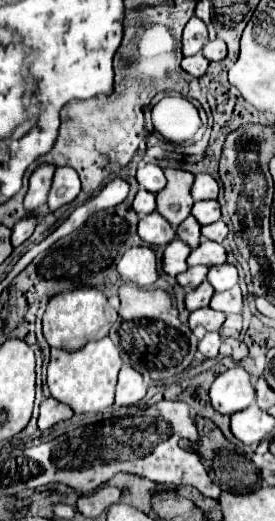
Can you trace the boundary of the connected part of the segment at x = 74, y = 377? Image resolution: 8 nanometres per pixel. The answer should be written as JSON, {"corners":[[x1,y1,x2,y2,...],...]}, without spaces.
{"corners":[[101,338,87,342,81,350,67,352,61,348,51,348,51,360,47,368,47,386,51,396,63,404,69,404,75,414,99,412,113,404,117,372,121,368,121,354,111,338]]}

